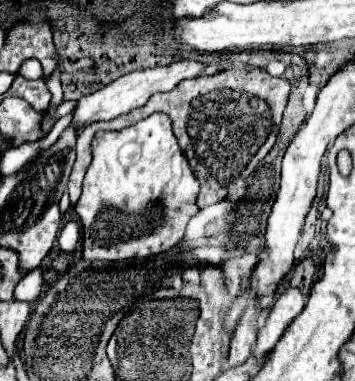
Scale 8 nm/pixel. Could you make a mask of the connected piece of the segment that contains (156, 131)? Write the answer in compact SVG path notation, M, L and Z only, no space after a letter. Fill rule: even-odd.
M155 112L137 124L109 132L99 130L91 142L91 154L93 160L87 168L87 174L83 178L83 194L79 202L75 204L75 212L83 226L83 248L81 254L87 260L131 260L131 258L147 258L161 252L167 252L171 246L175 246L185 232L185 226L193 214L199 212L195 200L199 194L199 182L181 152L177 138L171 128L171 120L163 112ZM113 208L119 216L125 220L111 220ZM133 218L135 228L127 228L127 220Z

